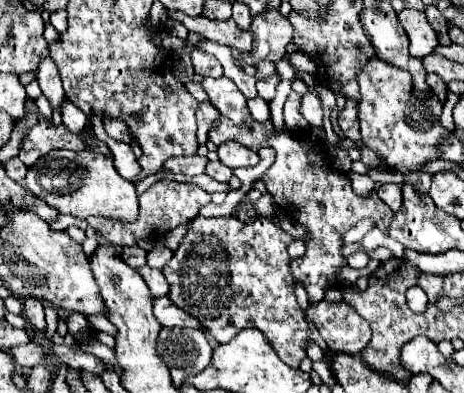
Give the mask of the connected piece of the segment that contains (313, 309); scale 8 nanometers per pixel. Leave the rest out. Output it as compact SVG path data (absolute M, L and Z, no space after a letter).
M323 300L319 304L311 304L307 308L307 318L317 326L321 338L335 352L357 356L371 340L371 328L365 318L345 302L329 304Z

